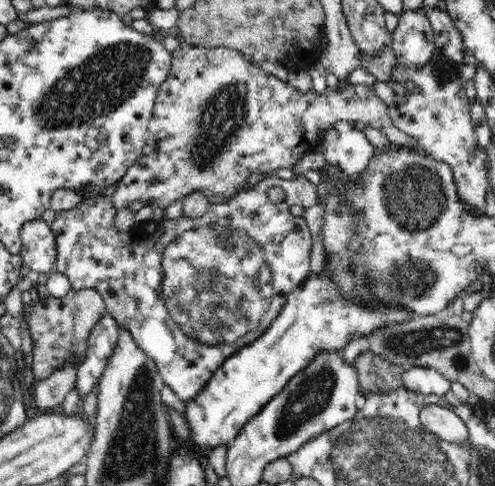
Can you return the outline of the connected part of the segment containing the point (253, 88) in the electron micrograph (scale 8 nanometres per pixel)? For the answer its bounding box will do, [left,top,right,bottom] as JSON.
[111,45,424,211]

